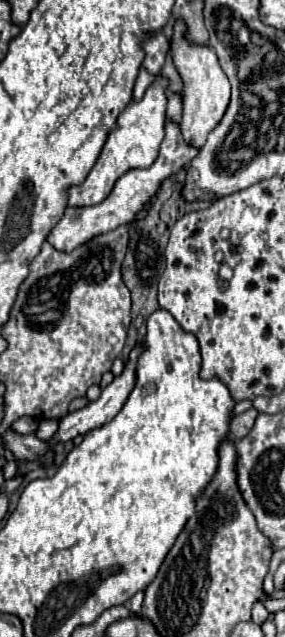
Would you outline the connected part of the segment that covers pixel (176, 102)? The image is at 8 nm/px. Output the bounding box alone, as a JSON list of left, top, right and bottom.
[167,92,181,122]

